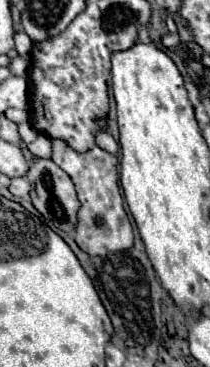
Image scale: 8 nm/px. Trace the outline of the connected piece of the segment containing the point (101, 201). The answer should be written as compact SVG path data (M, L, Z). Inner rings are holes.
M55 139L53 161L73 179L77 187L77 195L81 201L79 223L75 229L77 245L85 253L99 257L105 257L111 251L127 251L129 247L133 247L133 229L127 219L127 213L123 211L123 197L119 191L117 157L97 145L85 153L79 153L73 151L65 141Z

